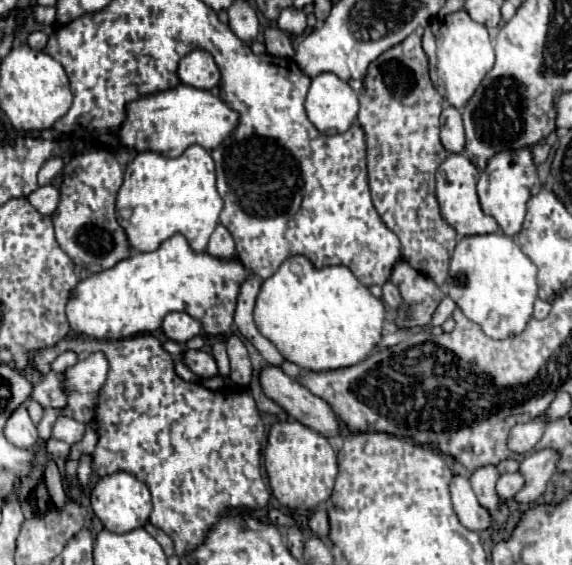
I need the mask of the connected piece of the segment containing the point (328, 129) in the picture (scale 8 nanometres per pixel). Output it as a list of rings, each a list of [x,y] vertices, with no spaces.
[[[319,74],[311,82],[305,110],[321,134],[339,134],[349,130],[357,118],[359,98],[351,86],[335,74]]]

